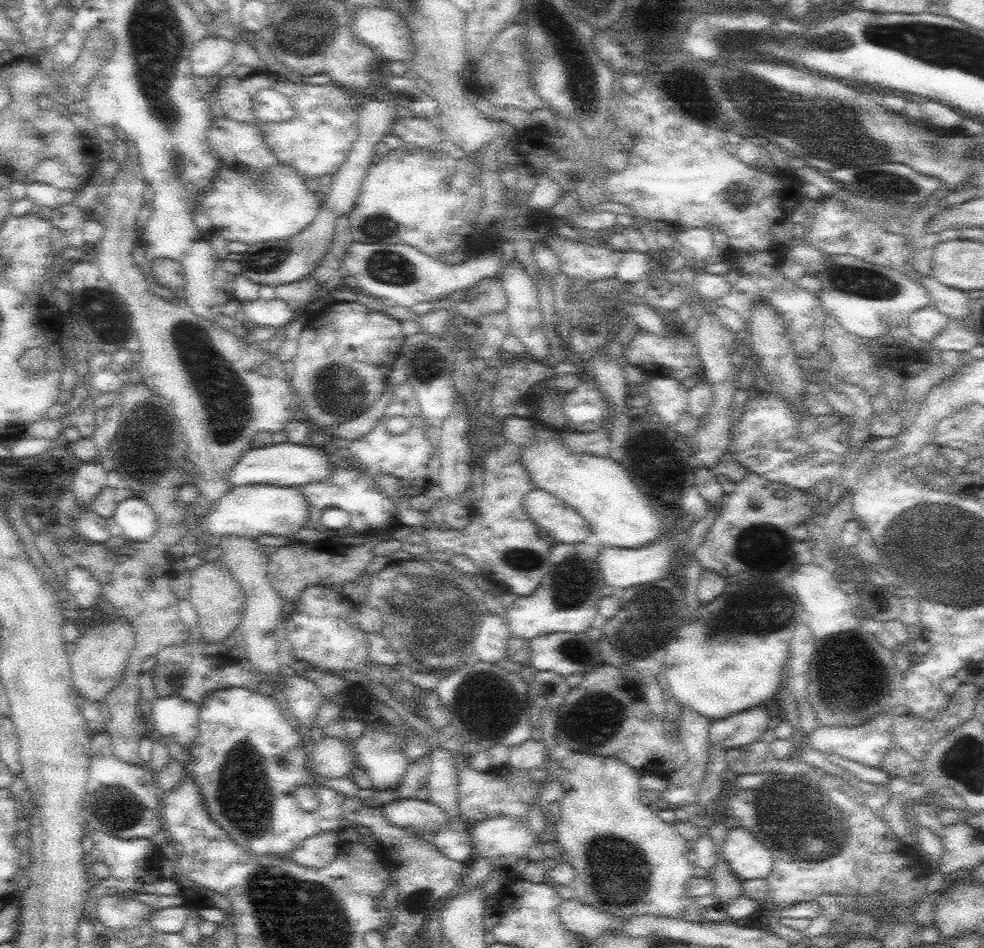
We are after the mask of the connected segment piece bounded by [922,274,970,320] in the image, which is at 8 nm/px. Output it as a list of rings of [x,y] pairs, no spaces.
[[[931,274],[922,278],[922,284],[928,290],[931,304],[942,314],[952,319],[964,319],[968,316],[968,292],[946,286]]]

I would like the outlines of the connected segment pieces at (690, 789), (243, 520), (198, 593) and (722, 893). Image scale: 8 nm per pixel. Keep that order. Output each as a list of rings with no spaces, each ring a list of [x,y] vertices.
[[[684,705],[681,706],[681,714],[678,720],[679,735],[685,744],[689,757],[682,768],[668,777],[667,788],[660,792],[660,798],[666,800],[672,810],[679,812],[686,805],[699,802],[699,792],[708,770],[709,750],[712,745],[709,741],[709,730],[712,723],[708,717],[702,716],[694,709],[685,708]]]
[[[252,484],[232,487],[220,500],[212,502],[208,515],[197,526],[216,538],[244,536],[257,539],[258,536],[290,536],[305,528],[308,522],[309,504],[298,487]]]
[[[220,560],[198,565],[190,574],[190,593],[187,600],[197,611],[197,625],[201,630],[201,636],[210,644],[218,644],[230,638],[234,629],[242,622],[245,613],[246,595],[241,584]]]
[[[720,853],[719,859],[709,875],[716,883],[713,894],[716,907],[725,908],[743,894],[743,882],[739,882],[738,878],[734,876],[723,854]]]

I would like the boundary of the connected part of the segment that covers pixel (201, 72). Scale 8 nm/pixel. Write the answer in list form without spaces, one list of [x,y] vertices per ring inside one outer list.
[[[211,33],[197,42],[192,49],[190,64],[193,74],[215,81],[219,73],[232,61],[234,50],[233,41]]]

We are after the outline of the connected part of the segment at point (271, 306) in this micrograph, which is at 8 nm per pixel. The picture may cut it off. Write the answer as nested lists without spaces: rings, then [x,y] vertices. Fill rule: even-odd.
[[[260,296],[252,302],[240,302],[240,310],[243,308],[248,328],[255,325],[268,325],[278,328],[287,326],[295,317],[296,311],[278,297],[264,300]]]

